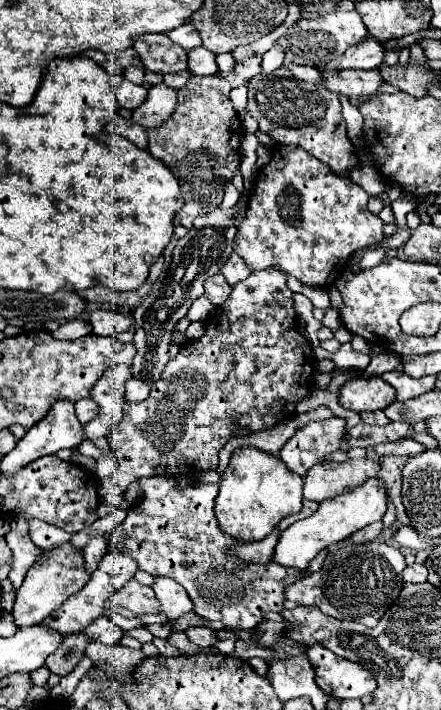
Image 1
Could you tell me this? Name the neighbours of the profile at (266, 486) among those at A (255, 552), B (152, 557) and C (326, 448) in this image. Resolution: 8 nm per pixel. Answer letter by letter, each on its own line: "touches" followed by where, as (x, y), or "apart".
A: touches (258, 539)
B: touches (217, 518)
C: touches (289, 467)

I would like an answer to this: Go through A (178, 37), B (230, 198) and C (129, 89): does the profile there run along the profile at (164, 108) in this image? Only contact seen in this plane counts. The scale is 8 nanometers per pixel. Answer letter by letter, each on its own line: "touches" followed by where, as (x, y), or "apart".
A: apart
B: apart
C: touches (144, 101)

